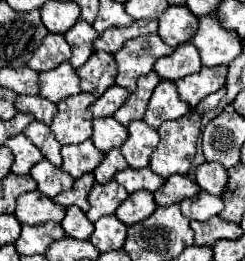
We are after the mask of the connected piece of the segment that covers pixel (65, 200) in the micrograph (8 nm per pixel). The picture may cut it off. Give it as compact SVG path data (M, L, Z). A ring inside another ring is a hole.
M90 172L90 174L84 174L82 178L78 178L78 180L74 182L74 186L72 186L68 192L58 194L58 196L54 198L54 202L60 204L62 208L76 204L78 208L82 208L82 212L86 212L86 210L88 210L88 192L90 192L90 188L94 186L94 182L96 182L96 180L94 180L94 174L92 174L92 172Z

